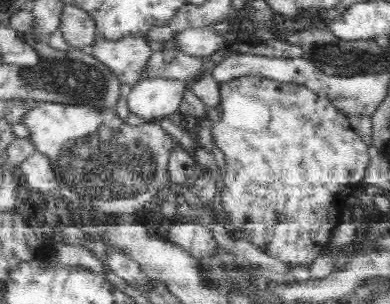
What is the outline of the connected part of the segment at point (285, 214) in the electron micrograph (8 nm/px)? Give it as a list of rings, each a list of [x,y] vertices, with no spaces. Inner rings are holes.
[[[242,77],[233,78],[228,82],[220,84],[221,103],[217,109],[208,108],[207,112],[212,119],[211,134],[217,143],[217,146],[225,154],[225,174],[224,186],[222,190],[221,206],[227,215],[229,227],[243,226],[245,238],[259,246],[259,248],[268,255],[278,258],[290,268],[295,266],[305,266],[310,268],[312,263],[324,251],[325,245],[329,242],[332,230],[338,226],[340,220],[345,217],[348,206],[347,197],[352,191],[358,189],[363,183],[364,177],[369,167],[373,150],[370,143],[363,138],[363,135],[350,126],[350,122],[344,116],[343,111],[339,111],[330,98],[324,98],[322,95],[311,91],[304,84],[294,82],[280,82],[266,77]]]

